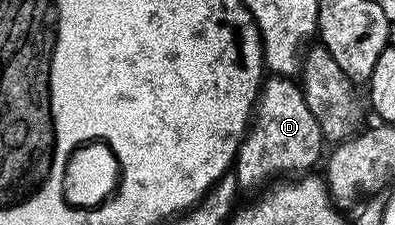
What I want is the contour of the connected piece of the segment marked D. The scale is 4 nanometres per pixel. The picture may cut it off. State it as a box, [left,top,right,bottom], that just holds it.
[235,74,322,192]

